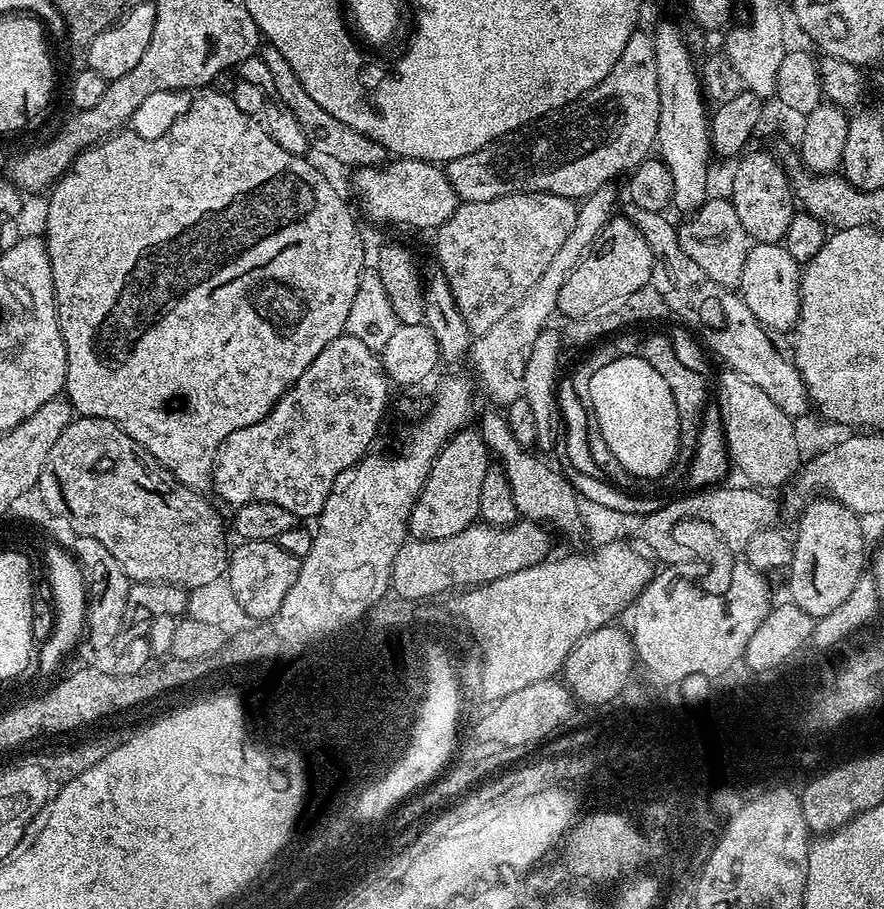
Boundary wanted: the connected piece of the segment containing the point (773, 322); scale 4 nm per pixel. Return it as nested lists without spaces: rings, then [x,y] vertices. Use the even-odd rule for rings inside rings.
[[[753,243],[750,254],[746,258],[746,266],[742,266],[742,278],[738,285],[741,298],[750,306],[754,318],[762,322],[767,328],[773,328],[785,334],[791,333],[800,320],[800,277],[802,266],[784,248],[783,243],[779,244],[758,244]]]

